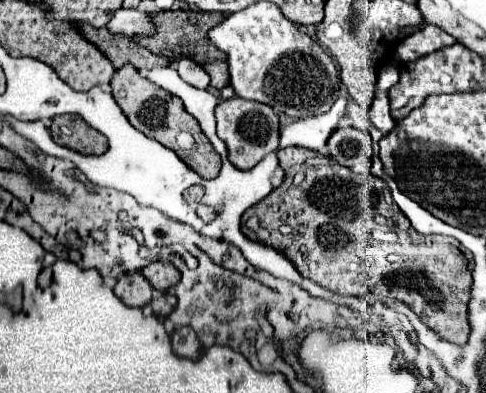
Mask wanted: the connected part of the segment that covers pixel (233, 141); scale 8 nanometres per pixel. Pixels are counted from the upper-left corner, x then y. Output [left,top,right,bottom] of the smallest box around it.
[216,97,278,169]

